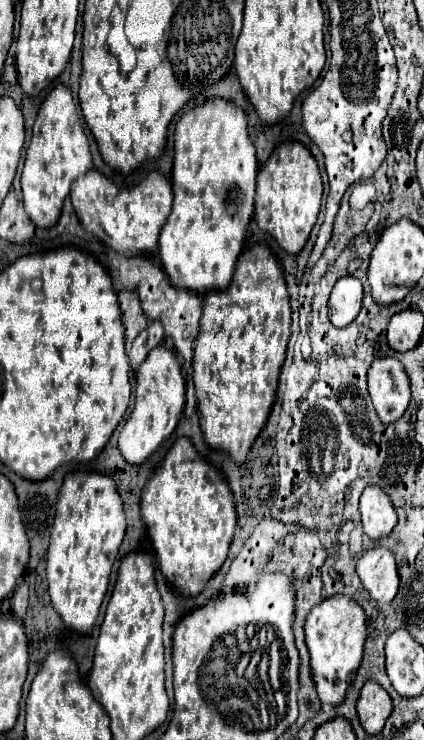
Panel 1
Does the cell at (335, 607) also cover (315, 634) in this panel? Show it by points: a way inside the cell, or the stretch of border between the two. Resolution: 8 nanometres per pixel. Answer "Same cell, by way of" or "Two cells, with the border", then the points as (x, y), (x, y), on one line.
Same cell, by way of (316, 627)

